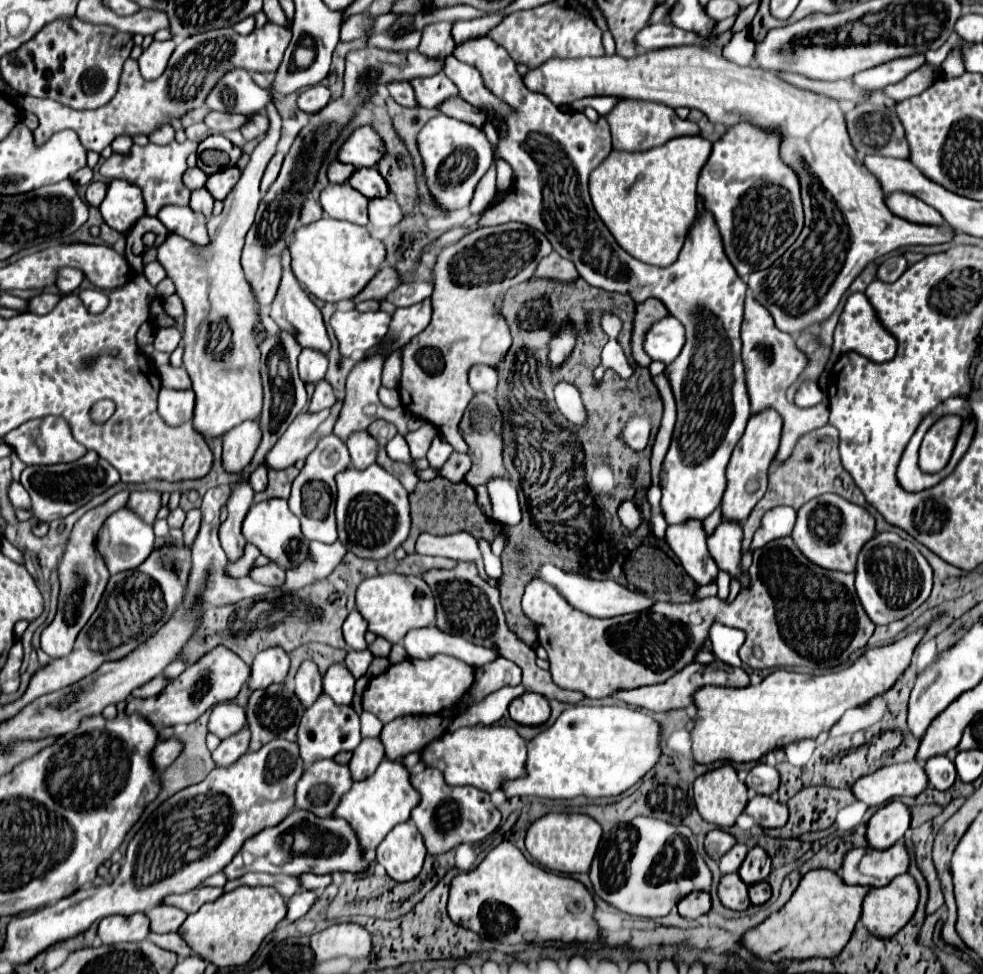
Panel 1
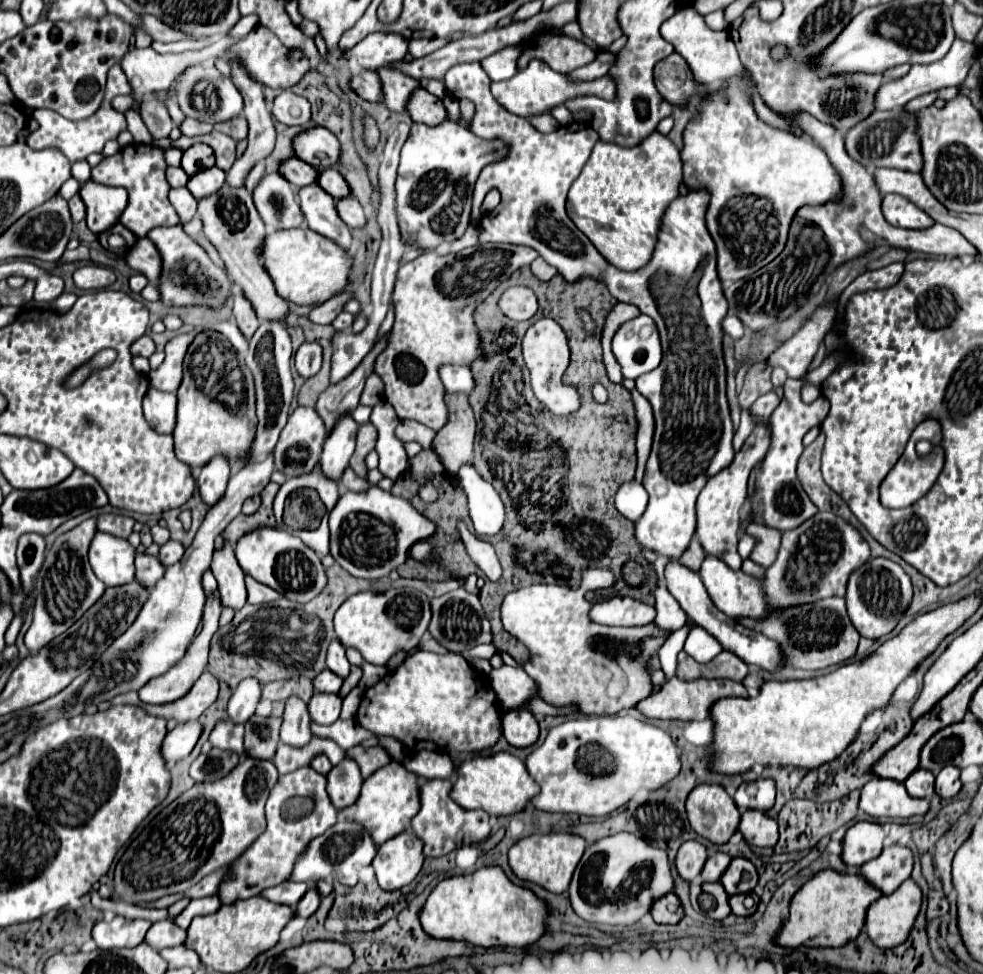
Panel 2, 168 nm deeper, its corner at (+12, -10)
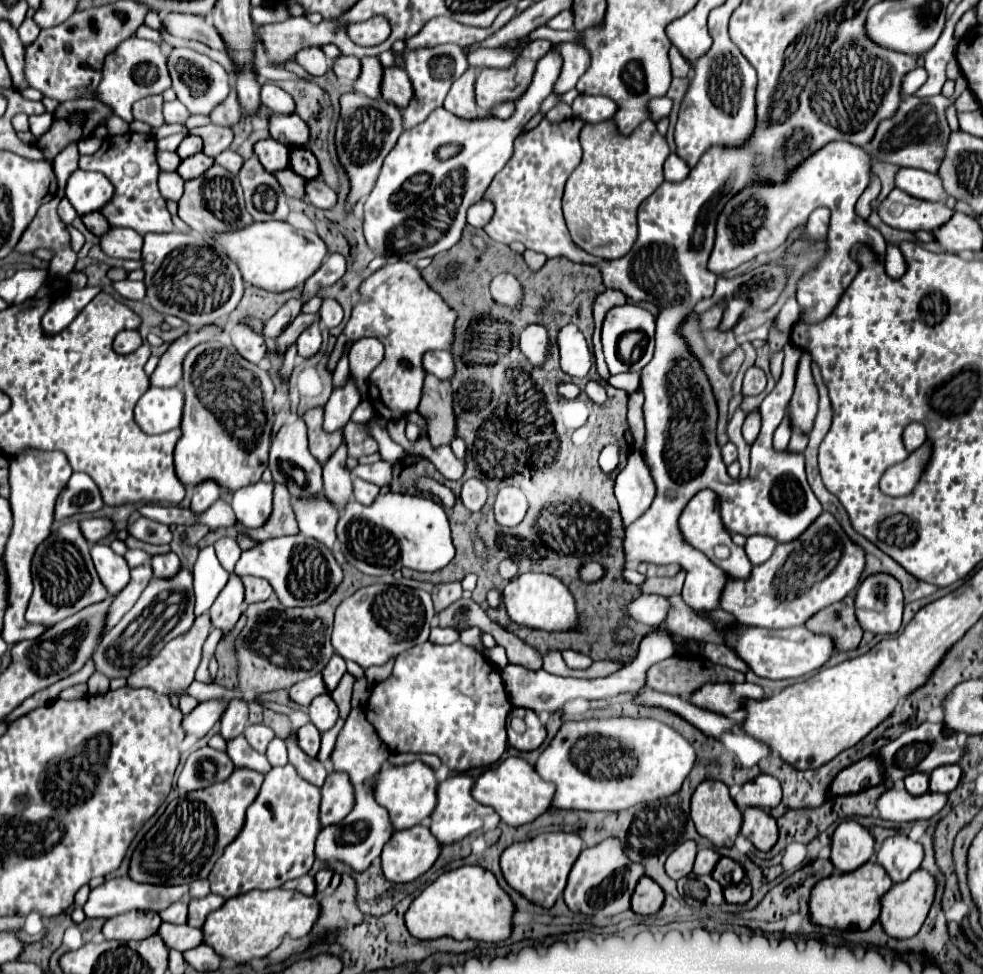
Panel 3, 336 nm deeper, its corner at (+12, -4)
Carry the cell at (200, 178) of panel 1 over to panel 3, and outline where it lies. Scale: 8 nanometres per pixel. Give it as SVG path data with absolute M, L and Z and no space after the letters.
M160 151L156 155L156 159L158 159L158 165L162 171L176 171L176 167L180 165L180 157L170 151Z

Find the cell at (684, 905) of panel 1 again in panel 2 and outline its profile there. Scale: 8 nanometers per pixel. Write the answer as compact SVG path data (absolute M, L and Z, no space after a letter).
M668 893L668 897L660 897L660 901L652 905L652 917L656 923L676 925L684 917L684 907L674 893Z

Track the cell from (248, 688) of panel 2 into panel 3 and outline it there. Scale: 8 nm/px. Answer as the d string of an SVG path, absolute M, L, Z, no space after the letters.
M232 699L232 701L228 703L226 713L222 715L220 735L224 737L224 741L230 741L230 739L242 735L246 723L248 723L248 703L246 703L246 701Z

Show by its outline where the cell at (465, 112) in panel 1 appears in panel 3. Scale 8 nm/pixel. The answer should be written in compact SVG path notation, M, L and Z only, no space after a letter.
M396 65L384 67L380 95L382 95L382 99L396 103L400 109L406 107L410 97L412 97L412 83L408 83L406 71L396 67Z

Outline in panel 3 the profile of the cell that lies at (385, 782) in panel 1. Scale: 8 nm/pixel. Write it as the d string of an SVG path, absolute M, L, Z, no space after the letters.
M414 761L410 765L400 765L400 767L388 765L374 777L376 801L390 811L390 819L396 829L408 829L430 817L430 813L436 807L436 789L438 789L438 779L434 775L434 769L430 769L422 761Z

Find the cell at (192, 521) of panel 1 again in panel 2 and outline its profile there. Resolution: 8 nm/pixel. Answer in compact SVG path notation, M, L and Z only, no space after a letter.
M170 539L168 543L162 545L158 557L160 557L160 561L168 567L168 565L174 565L176 561L180 561L180 557L184 555L184 551L186 551L186 547L184 547L180 541L172 541L172 539Z

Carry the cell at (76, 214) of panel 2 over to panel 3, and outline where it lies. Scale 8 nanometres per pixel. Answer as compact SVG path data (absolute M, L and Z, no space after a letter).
M60 199L60 203L58 203L58 215L60 215L60 221L64 221L64 223L68 223L68 225L78 217L78 213L72 211L68 199Z

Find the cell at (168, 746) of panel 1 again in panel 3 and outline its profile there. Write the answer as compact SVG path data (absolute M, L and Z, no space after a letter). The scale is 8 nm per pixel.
M204 701L200 703L190 715L184 717L184 729L188 735L198 735L204 737L214 723L222 717L222 713L226 711L226 703L222 701Z

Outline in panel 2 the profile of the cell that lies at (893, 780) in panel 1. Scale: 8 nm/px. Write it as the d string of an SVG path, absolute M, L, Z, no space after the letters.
M872 777L860 789L858 809L870 817L894 817L908 819L912 815L924 815L928 811L930 799L914 799L908 795L902 781Z

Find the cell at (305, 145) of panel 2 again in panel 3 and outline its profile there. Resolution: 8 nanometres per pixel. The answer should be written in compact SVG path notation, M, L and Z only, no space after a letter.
M294 113L272 115L268 121L270 137L284 143L286 147L304 147L308 143L308 125Z

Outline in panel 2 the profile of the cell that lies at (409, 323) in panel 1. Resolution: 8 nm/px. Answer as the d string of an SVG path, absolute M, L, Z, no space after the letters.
M390 333L382 335L378 339L378 343L372 347L372 351L360 361L360 365L348 375L344 377L340 383L330 385L318 399L316 403L316 411L320 413L320 417L324 417L326 427L332 427L332 421L336 421L336 417L340 417L340 413L344 413L344 409L356 409L360 393L364 389L364 381L368 379L368 375L374 371L374 363L376 357L380 353L380 349L384 349L388 345L388 337Z

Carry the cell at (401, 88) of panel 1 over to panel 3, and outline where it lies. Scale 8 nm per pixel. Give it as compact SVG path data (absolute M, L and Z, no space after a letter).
M340 55L334 63L332 63L332 71L336 77L342 77L342 79L348 79L348 81L354 81L356 75L360 73L360 61L356 57L346 57L346 55Z

